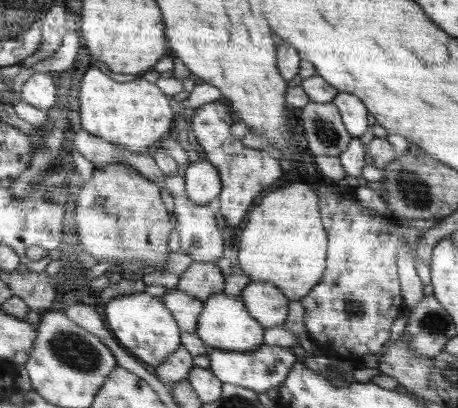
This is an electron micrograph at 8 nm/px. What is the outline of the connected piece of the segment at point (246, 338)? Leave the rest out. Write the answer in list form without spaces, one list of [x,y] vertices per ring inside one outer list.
[[[221,293],[204,301],[194,334],[210,349],[217,348],[244,353],[262,347],[265,327],[248,311],[245,303],[239,297]]]

